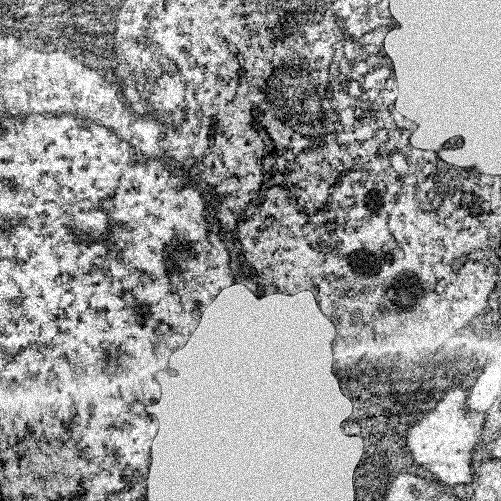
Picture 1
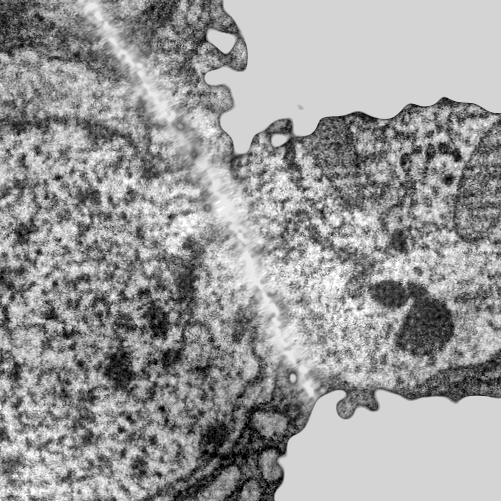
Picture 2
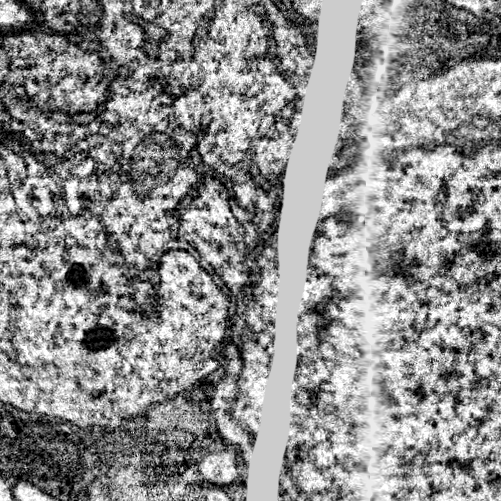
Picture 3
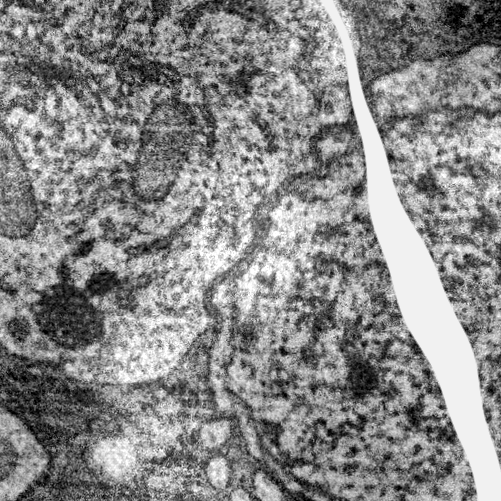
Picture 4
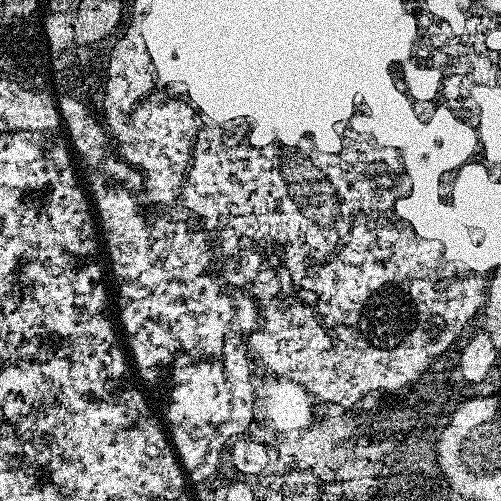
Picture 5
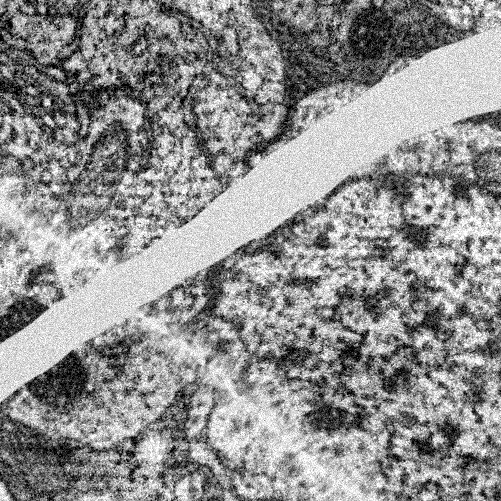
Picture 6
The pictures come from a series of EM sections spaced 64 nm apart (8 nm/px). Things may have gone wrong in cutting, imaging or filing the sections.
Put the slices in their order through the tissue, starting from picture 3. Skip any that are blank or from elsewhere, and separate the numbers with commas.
3, 1, 2, 4, 6, 5

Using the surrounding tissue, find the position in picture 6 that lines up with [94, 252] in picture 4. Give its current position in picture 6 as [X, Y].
[61, 267]

